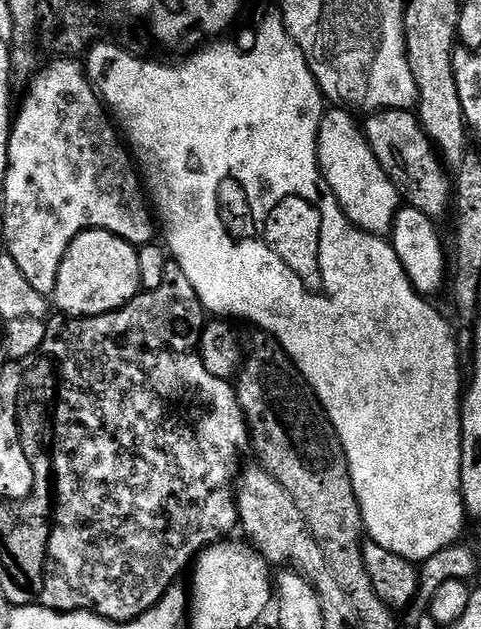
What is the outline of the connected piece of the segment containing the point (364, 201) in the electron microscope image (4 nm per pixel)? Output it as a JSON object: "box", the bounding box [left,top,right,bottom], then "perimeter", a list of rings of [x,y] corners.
{"box":[317,110,398,234],"perimeter":[[[329,110],[325,120],[321,122],[317,150],[325,182],[339,199],[349,221],[369,233],[387,234],[387,229],[393,228],[398,217],[398,208],[393,204],[393,194],[398,189],[395,184],[381,185],[378,168],[382,163],[361,126],[357,125],[350,114]]]}

